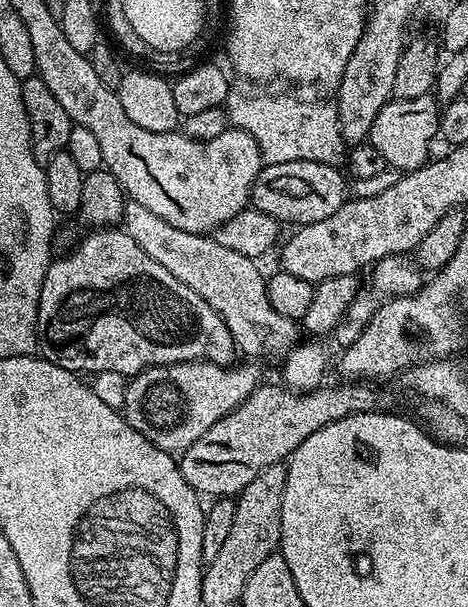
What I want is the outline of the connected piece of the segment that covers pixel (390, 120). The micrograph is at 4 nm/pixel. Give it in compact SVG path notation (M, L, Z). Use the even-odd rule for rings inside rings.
M432 94L410 99L392 98L379 109L379 117L371 125L371 133L367 142L379 149L383 161L390 167L408 173L419 169L430 162L429 150L433 147L441 126L441 112L439 104Z

